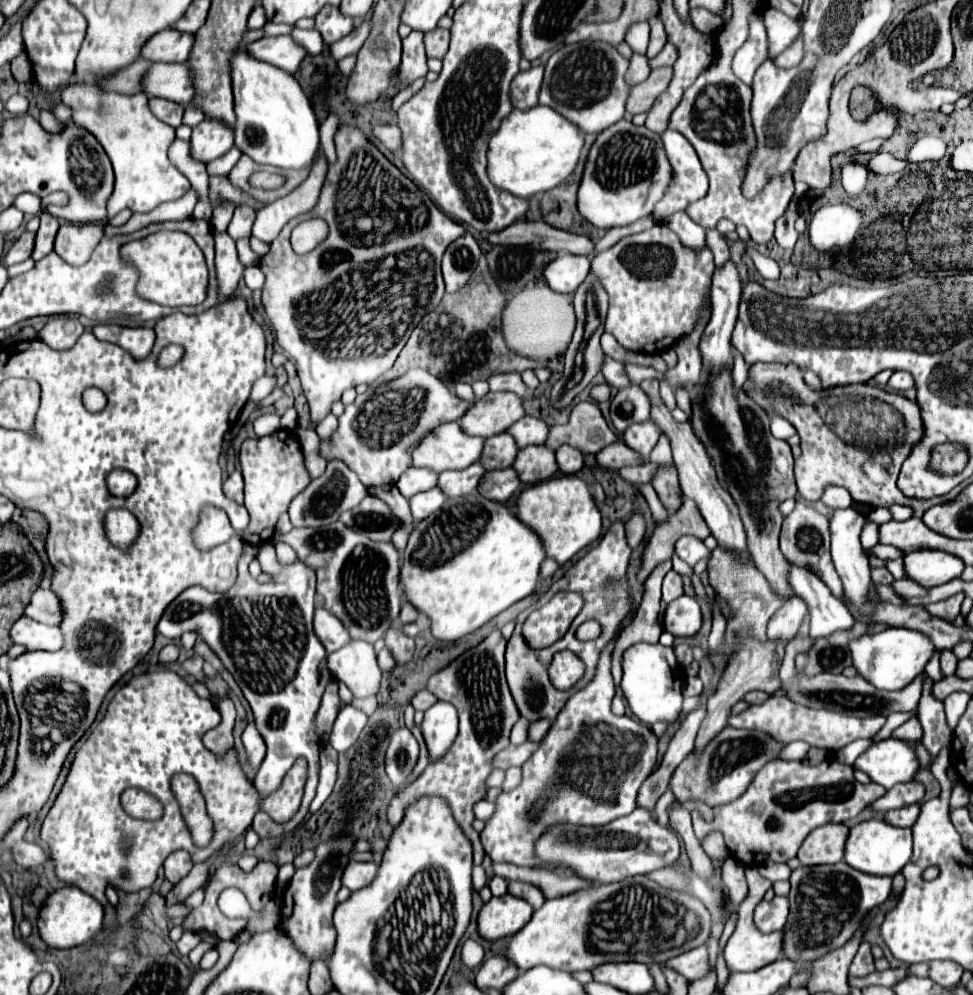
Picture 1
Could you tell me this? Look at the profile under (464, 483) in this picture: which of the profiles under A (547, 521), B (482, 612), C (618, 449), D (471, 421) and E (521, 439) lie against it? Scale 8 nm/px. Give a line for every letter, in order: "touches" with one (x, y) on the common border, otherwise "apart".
A: apart
B: touches (462, 495)
C: apart
D: apart
E: apart

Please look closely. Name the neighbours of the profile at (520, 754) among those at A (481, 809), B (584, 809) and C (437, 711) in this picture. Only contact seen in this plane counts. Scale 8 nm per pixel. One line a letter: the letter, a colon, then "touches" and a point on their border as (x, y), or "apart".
A: apart
B: touches (530, 755)
C: apart

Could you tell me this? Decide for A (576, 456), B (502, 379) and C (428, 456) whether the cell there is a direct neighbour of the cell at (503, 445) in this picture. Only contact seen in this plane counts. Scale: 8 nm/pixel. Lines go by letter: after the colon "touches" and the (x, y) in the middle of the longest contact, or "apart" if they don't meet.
A: apart
B: apart
C: touches (482, 450)

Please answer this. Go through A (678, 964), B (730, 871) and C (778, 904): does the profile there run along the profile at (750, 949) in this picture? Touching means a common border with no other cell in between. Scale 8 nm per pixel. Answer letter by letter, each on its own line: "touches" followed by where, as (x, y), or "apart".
A: apart
B: touches (747, 887)
C: touches (754, 923)

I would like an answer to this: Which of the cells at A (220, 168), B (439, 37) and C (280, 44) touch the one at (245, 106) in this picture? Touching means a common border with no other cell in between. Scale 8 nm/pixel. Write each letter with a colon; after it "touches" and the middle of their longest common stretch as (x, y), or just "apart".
A: touches (238, 148)
B: apart
C: touches (267, 62)

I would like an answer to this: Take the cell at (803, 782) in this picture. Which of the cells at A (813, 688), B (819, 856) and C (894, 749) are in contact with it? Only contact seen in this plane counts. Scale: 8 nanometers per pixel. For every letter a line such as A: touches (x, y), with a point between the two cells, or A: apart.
A: apart
B: touches (815, 828)
C: touches (879, 784)

